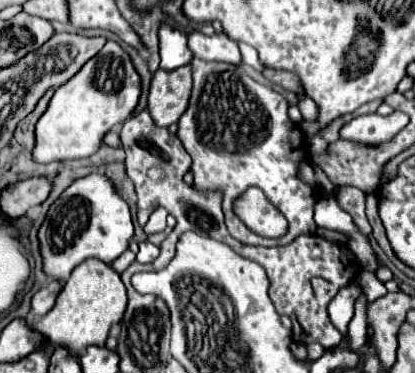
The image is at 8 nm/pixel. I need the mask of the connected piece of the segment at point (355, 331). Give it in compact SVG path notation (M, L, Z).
M360 295L355 303L355 311L352 320L348 325L350 337L349 350L357 352L358 349L367 341L368 327L366 323L367 298Z

